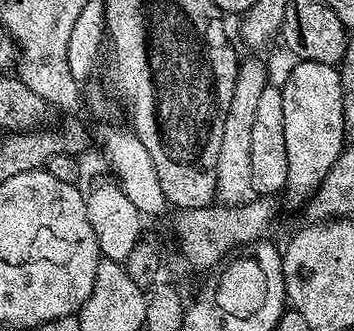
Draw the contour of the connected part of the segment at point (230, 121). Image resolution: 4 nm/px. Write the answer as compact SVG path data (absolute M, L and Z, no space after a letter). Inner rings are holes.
M244 60L239 66L239 74L233 87L233 99L225 115L225 127L221 130L221 148L217 154L217 191L216 198L222 204L234 207L242 205L252 196L253 170L251 170L251 136L257 111L257 102L261 100L261 91L269 83L267 69L259 61Z

